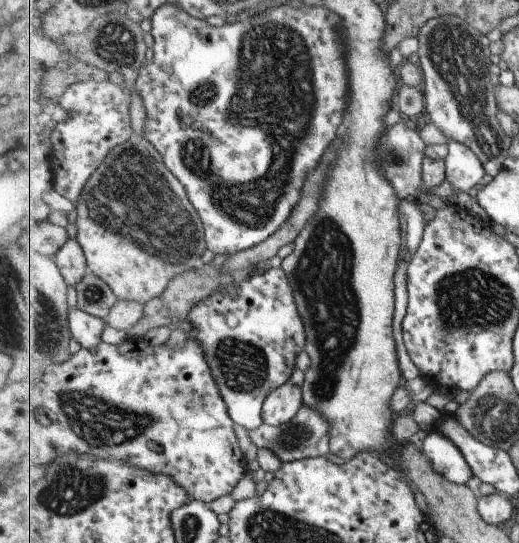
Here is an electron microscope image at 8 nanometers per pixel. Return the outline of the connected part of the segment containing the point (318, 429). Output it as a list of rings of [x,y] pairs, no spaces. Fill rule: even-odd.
[[[304,404],[297,416],[286,425],[262,425],[259,429],[249,430],[248,436],[257,448],[267,448],[275,452],[281,458],[281,462],[295,462],[303,458],[326,457],[330,453],[331,424],[323,414]]]

